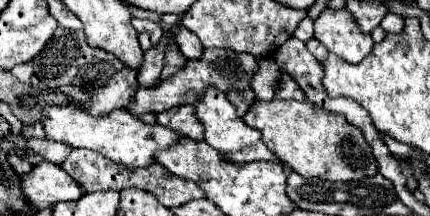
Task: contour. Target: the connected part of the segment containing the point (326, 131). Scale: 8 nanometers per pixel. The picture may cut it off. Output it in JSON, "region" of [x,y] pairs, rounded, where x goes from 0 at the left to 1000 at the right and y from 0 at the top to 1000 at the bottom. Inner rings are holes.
{"region":[[[595,458],[581,486],[581,514],[563,542],[572,579],[600,597],[609,616],[609,653],[628,681],[628,699],[656,736],[679,792],[702,819],[744,819],[763,838],[819,838],[847,829],[879,801],[874,736],[842,634],[833,588],[814,579],[800,532],[749,505],[721,468],[688,458],[633,458],[609,468]]]}

